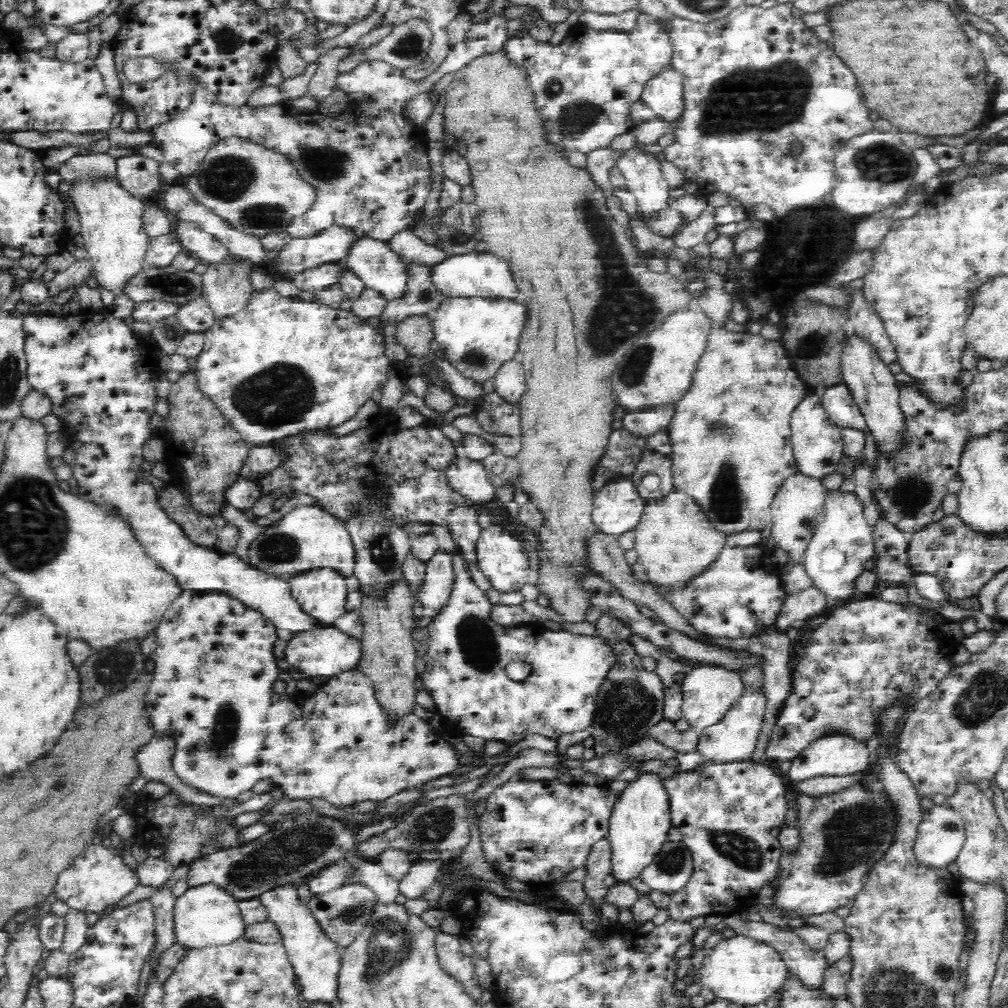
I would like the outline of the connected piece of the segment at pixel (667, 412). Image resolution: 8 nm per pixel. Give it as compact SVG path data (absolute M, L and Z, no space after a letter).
M667 402L648 408L648 412L644 412L644 410L627 412L622 420L623 425L636 435L648 437L654 431L669 426L676 412L676 404L677 402Z

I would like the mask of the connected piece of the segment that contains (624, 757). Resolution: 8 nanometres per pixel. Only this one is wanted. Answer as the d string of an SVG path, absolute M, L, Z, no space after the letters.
M600 614L594 622L594 634L608 645L614 655L614 664L608 667L604 678L597 684L595 707L589 731L594 740L594 748L607 754L617 754L621 764L628 770L640 771L644 761L636 759L632 750L640 740L649 735L649 731L664 719L664 682L654 670L646 670L642 656L638 656L632 644L632 630L622 622L610 616Z

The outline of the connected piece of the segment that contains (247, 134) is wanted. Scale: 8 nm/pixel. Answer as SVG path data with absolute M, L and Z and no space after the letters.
M507 6L496 14L486 16L482 22L474 23L468 30L463 41L449 48L444 62L430 76L424 80L408 82L401 77L400 69L396 68L384 59L362 59L350 72L339 74L335 78L336 86L348 95L349 92L370 93L372 101L351 102L344 116L336 119L324 119L316 112L298 112L290 105L274 104L261 108L244 106L240 109L224 109L210 96L206 83L200 82L200 77L192 73L184 74L189 86L192 86L192 103L190 109L181 113L169 124L156 128L152 133L153 145L158 147L172 166L178 168L183 176L190 176L197 172L210 146L214 146L222 138L232 136L252 140L265 148L276 149L284 156L290 157L299 169L300 175L316 187L316 202L314 206L302 214L293 218L288 225L287 232L292 239L314 236L320 229L338 224L350 225L359 234L374 240L387 242L397 230L408 227L420 212L426 202L430 190L432 190L433 178L427 155L426 138L422 128L416 124L408 123L402 115L402 106L406 100L414 98L420 92L431 92L432 86L446 72L456 72L469 60L480 56L482 53L491 53L504 47L504 44L522 32L530 33L536 26L536 22L542 19L542 14L535 7L522 6L511 8Z

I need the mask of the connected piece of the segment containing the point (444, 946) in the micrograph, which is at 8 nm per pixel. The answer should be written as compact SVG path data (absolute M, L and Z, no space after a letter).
M440 931L435 938L435 949L442 968L448 971L464 989L472 1002L478 1002L482 996L482 987L474 973L474 964L470 956L462 953L459 936Z

